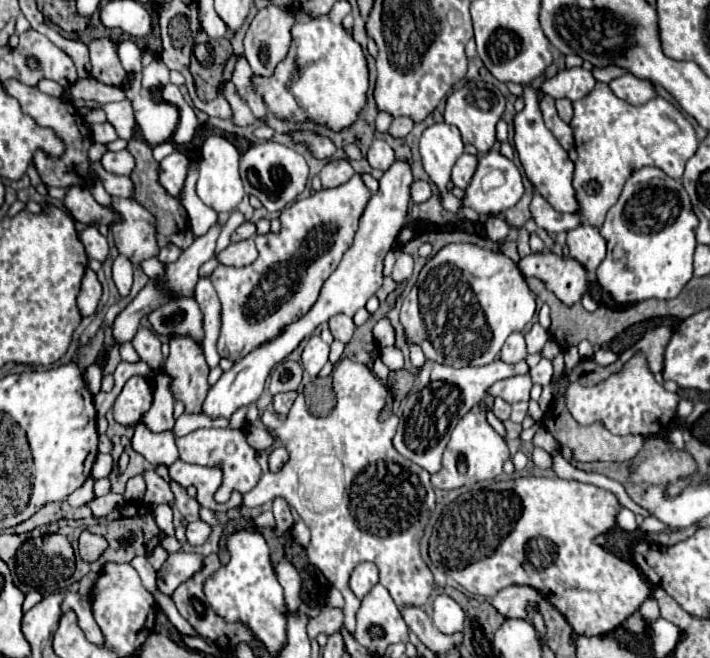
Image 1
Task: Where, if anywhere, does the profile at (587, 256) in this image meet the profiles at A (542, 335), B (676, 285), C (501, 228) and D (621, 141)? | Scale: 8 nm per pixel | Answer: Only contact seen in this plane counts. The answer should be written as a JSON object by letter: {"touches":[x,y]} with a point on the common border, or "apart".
{"A":"apart","B":{"touches":[605,253]},"C":"apart","D":{"touches":[589,224]}}

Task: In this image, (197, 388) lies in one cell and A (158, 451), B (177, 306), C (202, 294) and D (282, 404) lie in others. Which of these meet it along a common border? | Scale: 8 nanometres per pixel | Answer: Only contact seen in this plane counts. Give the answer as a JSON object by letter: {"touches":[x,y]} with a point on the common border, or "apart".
{"A":"apart","B":{"touches":[188,335]},"C":{"touches":[204,356]},"D":"apart"}

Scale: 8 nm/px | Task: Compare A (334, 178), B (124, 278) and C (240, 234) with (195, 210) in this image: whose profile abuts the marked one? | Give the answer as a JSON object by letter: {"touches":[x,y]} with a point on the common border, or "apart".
{"A":"apart","B":"apart","C":"apart"}

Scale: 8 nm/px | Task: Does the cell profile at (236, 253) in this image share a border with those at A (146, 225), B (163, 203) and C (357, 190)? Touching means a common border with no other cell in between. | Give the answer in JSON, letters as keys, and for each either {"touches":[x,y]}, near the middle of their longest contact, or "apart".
{"A":"apart","B":"apart","C":{"touches":[248,264]}}

